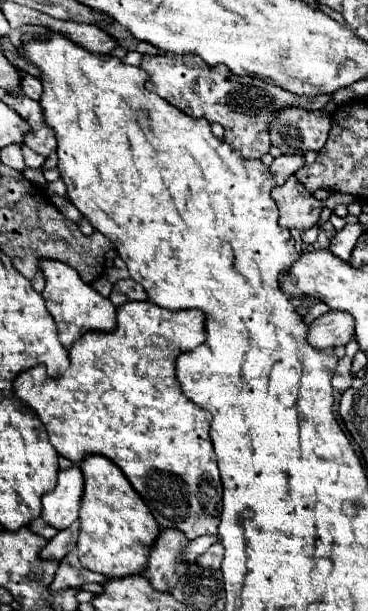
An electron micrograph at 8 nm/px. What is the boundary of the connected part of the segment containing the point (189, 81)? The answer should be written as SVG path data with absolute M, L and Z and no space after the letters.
M161 52L157 56L143 54L139 68L149 74L147 88L153 90L157 96L175 104L181 112L193 118L207 118L209 122L219 122L225 128L225 142L229 142L245 158L261 158L263 154L269 152L267 122L273 118L277 110L293 104L303 106L307 110L321 110L331 100L331 96L327 94L305 100L273 84L267 84L259 78L235 76L225 66L211 68L193 54L183 54L183 56L169 52Z

